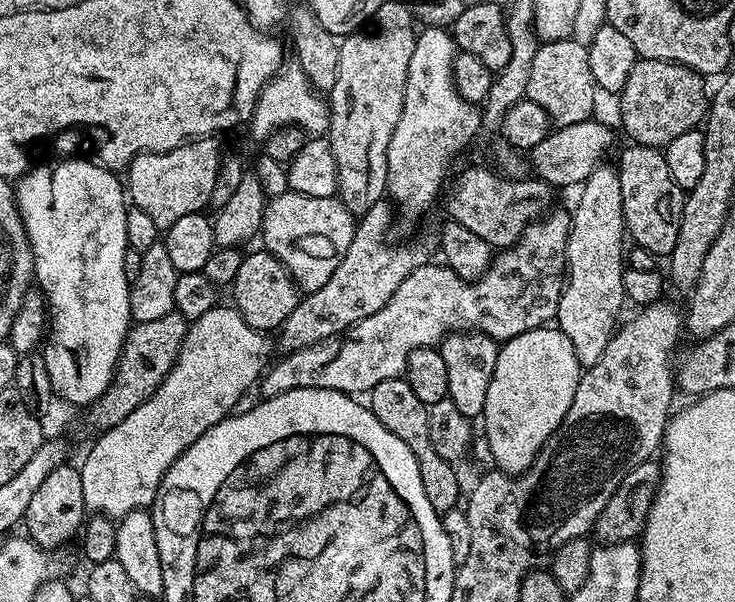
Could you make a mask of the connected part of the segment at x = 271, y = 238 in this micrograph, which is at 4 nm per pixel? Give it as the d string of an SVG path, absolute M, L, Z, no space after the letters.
M284 190L281 196L271 197L264 209L263 247L286 266L296 287L307 294L330 282L330 274L338 270L338 262L350 250L356 226L352 212L336 196L310 198Z

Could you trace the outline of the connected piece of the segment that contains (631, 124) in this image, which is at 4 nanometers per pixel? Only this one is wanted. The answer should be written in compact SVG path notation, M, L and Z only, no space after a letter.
M637 59L634 70L630 70L630 78L626 78L626 86L618 94L620 100L620 124L629 136L632 144L645 144L651 148L663 149L664 145L674 142L678 134L686 134L686 130L697 127L705 119L709 97L704 96L705 77L693 68L687 68L665 60Z

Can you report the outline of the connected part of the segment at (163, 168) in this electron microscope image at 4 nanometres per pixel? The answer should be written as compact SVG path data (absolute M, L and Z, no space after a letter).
M219 139L191 140L169 152L141 153L126 169L126 196L138 209L146 210L161 230L167 230L186 214L204 212L218 176L222 152Z

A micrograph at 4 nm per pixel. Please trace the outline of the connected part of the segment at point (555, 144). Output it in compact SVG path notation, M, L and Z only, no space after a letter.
M593 118L586 122L578 122L574 126L556 128L549 131L538 146L530 150L532 156L532 168L539 179L551 184L553 189L572 188L583 185L590 174L594 174L596 168L605 163L608 151L612 148L612 132L599 118Z

